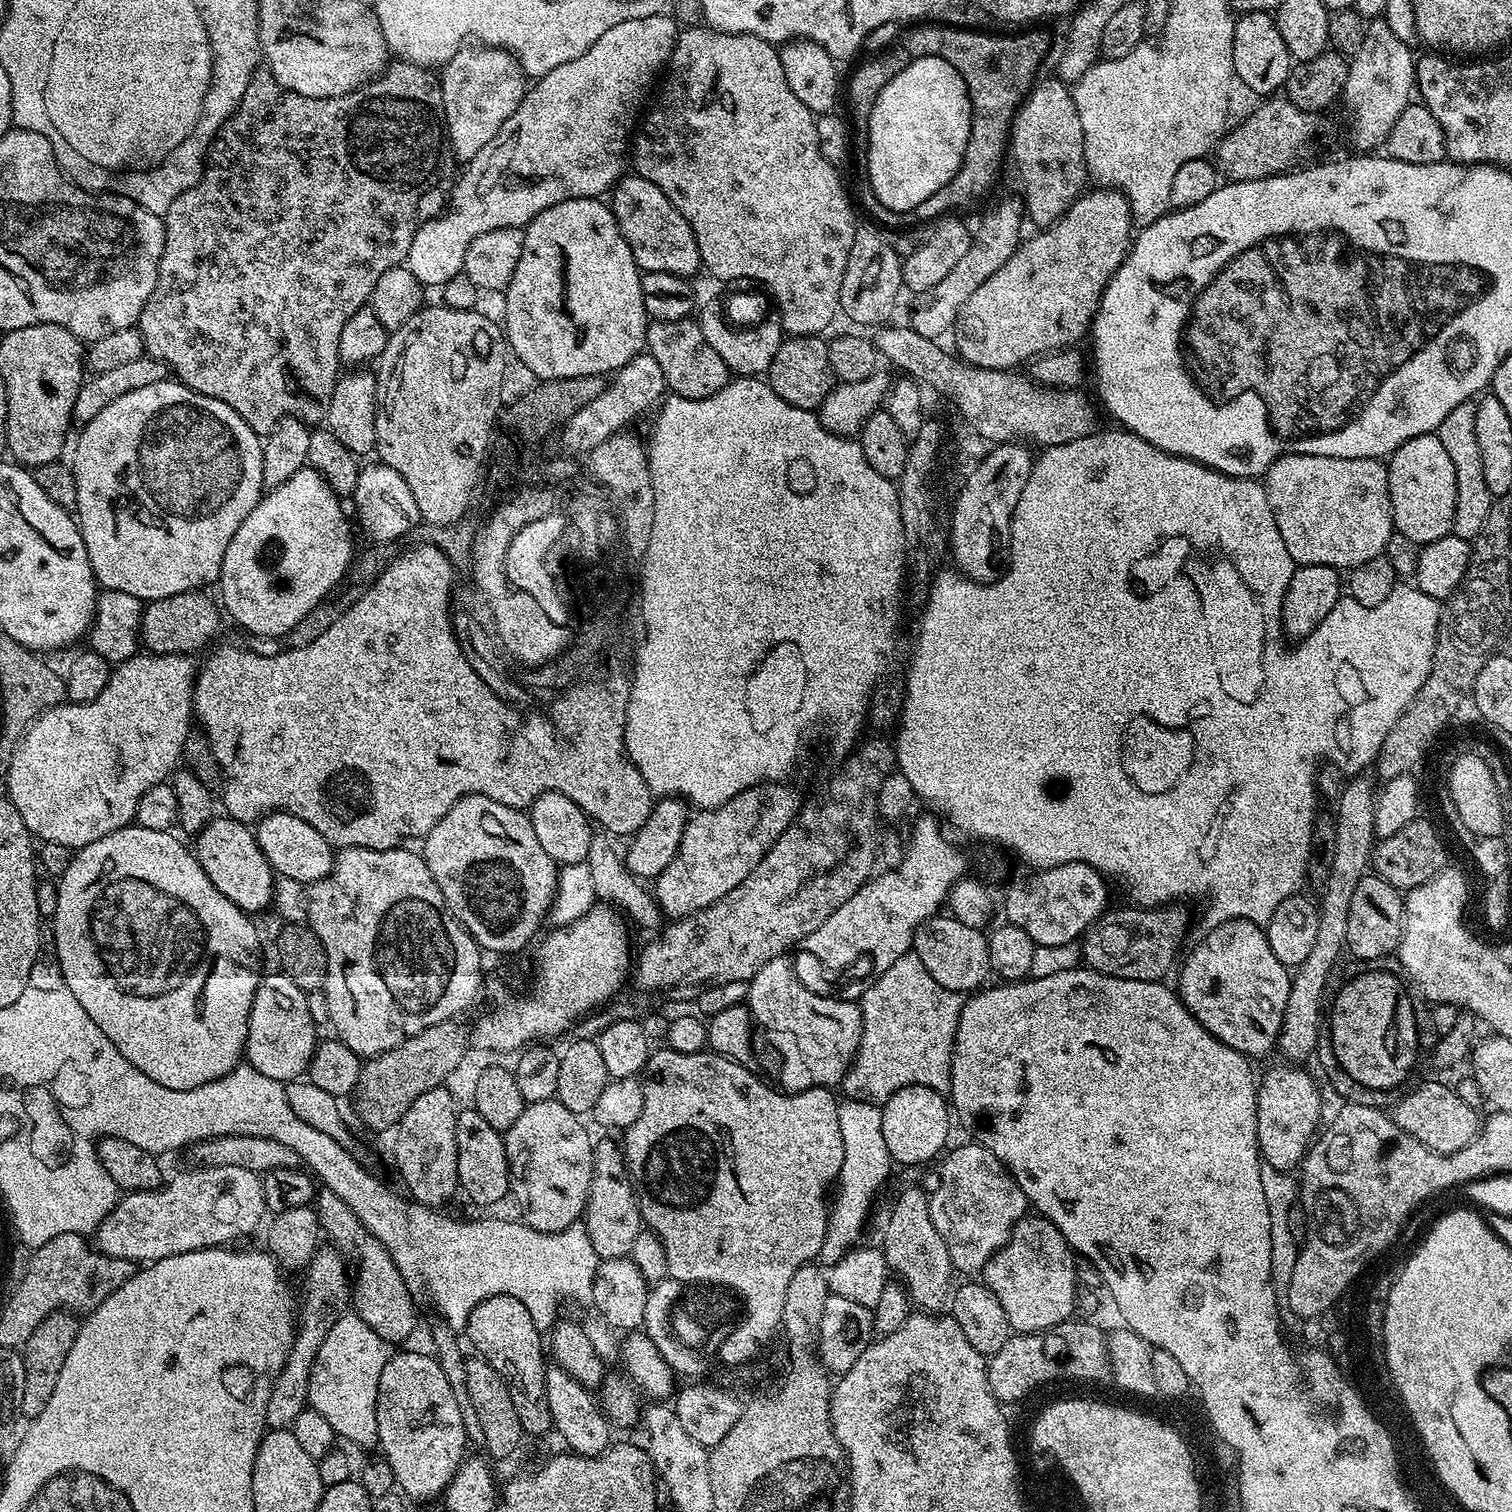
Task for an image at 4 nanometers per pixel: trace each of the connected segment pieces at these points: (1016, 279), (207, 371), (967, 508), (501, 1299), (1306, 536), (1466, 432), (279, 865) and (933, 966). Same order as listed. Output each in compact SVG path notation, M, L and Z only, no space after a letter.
M1103 186L1095 190L1097 192L1085 191L1068 207L1066 214L1062 214L1062 218L1037 231L1040 232L1037 236L1029 240L1027 237L1008 259L1006 266L1002 266L1002 270L994 270L994 274L990 274L990 278L986 278L986 282L970 294L954 325L955 335L964 336L960 340L960 348L968 364L1016 370L1019 364L1027 365L1037 356L1071 349L1080 344L1078 342L1083 336L1085 339L1089 335L1104 288L1120 263L1128 257L1134 239L1132 211L1124 193Z
M393 59L381 75L369 80L363 88L334 98L306 98L283 88L266 66L257 68L236 111L221 126L212 140L212 147L207 149L200 181L190 186L190 190L178 194L178 198L170 202L170 210L162 217L164 253L154 294L146 302L138 321L145 353L167 364L175 379L190 390L226 402L226 406L233 408L238 418L242 418L242 422L246 422L246 426L261 438L269 436L278 422L287 416L297 416L309 426L319 425L328 415L330 398L342 372L338 354L342 326L346 326L346 321L371 301L378 278L382 278L386 270L401 267L408 260L418 227L418 198L422 198L424 191L435 181L432 179L436 176L443 152L446 152L446 135L440 82L435 71L420 64Z
M997 443L995 447L992 448L993 452L988 452L980 460L980 465L973 470L968 476L968 481L961 483L959 485L958 491L954 496L954 503L952 506L952 523L950 525L950 556L953 556L956 561L954 561L955 567L959 571L963 572L964 575L969 576L970 579L976 580L980 584L990 584L992 581L1000 577L1002 569L1005 567L1008 558L1008 544L1012 540L1012 515L1016 509L1016 503L1018 498L1022 494L1022 490L1026 486L1026 482L1030 478L1032 473L1032 465L1034 463L1033 453L1028 453L1023 443Z
M495 1296L486 1298L474 1310L468 1319L466 1337L477 1348L479 1355L506 1382L510 1390L510 1398L514 1402L514 1410L518 1410L518 1418L522 1422L525 1433L531 1436L544 1436L553 1431L550 1402L546 1390L546 1374L548 1368L544 1364L546 1344L540 1341L541 1329L534 1326L534 1318L530 1318L530 1310L518 1302L513 1296Z
M1314 454L1279 456L1268 468L1262 483L1268 492L1270 510L1274 510L1274 522L1286 550L1290 550L1293 565L1317 564L1337 570L1351 570L1370 562L1370 558L1384 555L1384 547L1391 542L1392 507L1388 466L1383 459L1370 458L1326 458Z
M1475 399L1462 402L1454 406L1454 410L1446 414L1446 418L1442 418L1439 428L1434 433L1442 442L1446 454L1450 454L1450 462L1454 462L1456 501L1454 502L1454 522L1451 535L1469 542L1478 534L1478 530L1482 530L1494 499L1490 486L1486 486L1486 477L1482 471L1482 453L1478 451L1478 438L1474 435L1475 413Z
M269 812L255 825L254 831L258 846L266 854L266 862L276 876L294 878L307 886L330 874L334 859L333 845L328 844L326 838L310 826L310 822L302 822L302 818L289 812Z
M937 914L922 922L912 939L912 951L922 958L922 966L930 970L930 978L934 978L938 986L961 994L975 993L992 972L987 935L979 928L956 920L951 914Z

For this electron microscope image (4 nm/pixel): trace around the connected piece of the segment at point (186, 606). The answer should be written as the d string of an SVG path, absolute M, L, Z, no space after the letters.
M193 590L182 594L170 594L170 598L147 601L140 623L143 647L157 656L166 654L192 656L197 654L196 652L203 653L213 643L211 640L215 638L216 631L220 628L220 616L222 617L217 601L215 599L212 601L206 593L204 590Z

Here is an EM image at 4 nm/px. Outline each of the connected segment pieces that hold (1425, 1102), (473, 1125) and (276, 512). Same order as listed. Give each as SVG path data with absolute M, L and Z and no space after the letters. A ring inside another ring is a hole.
M1432 1080L1429 1084L1420 1084L1413 1092L1408 1092L1396 1104L1396 1109L1391 1109L1390 1115L1392 1120L1406 1134L1410 1134L1418 1142L1422 1142L1422 1146L1426 1146L1430 1150L1434 1150L1443 1156L1449 1156L1452 1152L1462 1150L1473 1140L1480 1132L1482 1116L1479 1111L1470 1106L1466 1106L1466 1102L1462 1102L1462 1098L1458 1098L1455 1087L1439 1084L1438 1081Z
M475 1107L457 1111L456 1114L456 1141L458 1142L458 1188L465 1192L476 1204L496 1204L503 1196L510 1192L508 1178L508 1159L506 1146L501 1132L494 1130L482 1114L476 1112Z
M305 466L282 486L265 491L254 510L246 514L242 526L234 530L234 538L230 538L230 546L226 546L226 554L222 558L218 581L221 596L219 599L222 601L223 611L227 615L229 612L248 634L286 637L306 614L310 614L316 606L327 601L341 587L342 581L349 573L347 560L353 554L354 546L352 528L348 525L344 508L340 504L343 504L341 497L324 481L322 474ZM275 544L280 547L280 557L273 564L267 564L268 551Z

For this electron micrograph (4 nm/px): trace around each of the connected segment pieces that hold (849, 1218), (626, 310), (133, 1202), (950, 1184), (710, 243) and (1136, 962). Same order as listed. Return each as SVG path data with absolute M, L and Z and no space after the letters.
M843 1099L839 1103L838 1126L841 1127L843 1144L842 1170L837 1176L836 1198L831 1201L826 1238L817 1259L826 1268L841 1260L845 1252L853 1247L866 1224L872 1196L890 1174L894 1161L886 1147L882 1131L881 1107L861 1100Z
M590 196L574 198L573 200L563 200L542 210L542 214L535 216L524 228L522 258L518 258L518 270L514 270L514 278L510 278L508 287L502 296L504 299L502 324L511 355L515 359L517 356L537 376L535 379L540 382L552 379L572 379L586 375L607 377L609 374L617 373L620 368L626 366L636 355L643 353L646 348L644 339L648 333L650 317L642 302L641 275L639 266L634 262L634 254L630 254L630 246L626 246L626 238L622 238L622 230L614 218L611 207L603 199Z
M242 1166L201 1167L196 1172L184 1172L181 1176L169 1179L154 1190L129 1192L115 1201L116 1209L107 1213L94 1233L95 1247L102 1254L131 1260L151 1262L170 1258L174 1254L186 1254L203 1248L219 1248L227 1245L228 1240L236 1240L247 1232L252 1232L266 1216L264 1207L264 1182L257 1173L242 1170Z
M969 1142L950 1152L938 1168L942 1184L930 1195L930 1218L934 1218L934 1226L950 1250L953 1269L980 1274L993 1254L1006 1246L1017 1222L1029 1215L1030 1205L1006 1166L981 1144Z
M699 26L688 28L679 33L672 56L666 65L668 81L664 84L664 93L656 104L656 109L643 117L634 143L630 148L630 164L635 175L646 178L674 202L678 214L690 222L690 230L694 230L694 238L698 242L700 263L716 280L757 280L765 284L767 295L774 301L781 328L788 336L819 336L829 325L834 312L840 310L840 291L842 290L842 274L846 274L846 262L850 258L850 246L854 242L854 234L858 227L858 219L852 213L852 204L848 201L848 192L840 181L837 165L826 162L822 150L818 146L818 130L816 116L802 102L794 90L790 90L790 82L786 82L786 74L782 74L782 62L777 45L751 36L750 34L734 34L718 32L714 28Z
M1176 902L1158 908L1127 907L1113 907L1089 926L1082 937L1083 963L1095 972L1114 978L1138 982L1163 981L1172 963L1173 968L1177 963L1176 951L1188 932L1188 912Z

